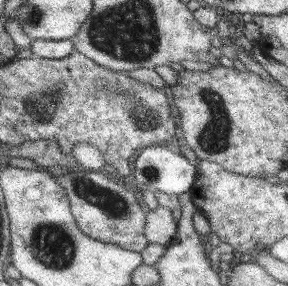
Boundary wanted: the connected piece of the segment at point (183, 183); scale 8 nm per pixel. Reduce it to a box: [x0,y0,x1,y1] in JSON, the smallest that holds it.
[134,144,199,196]

